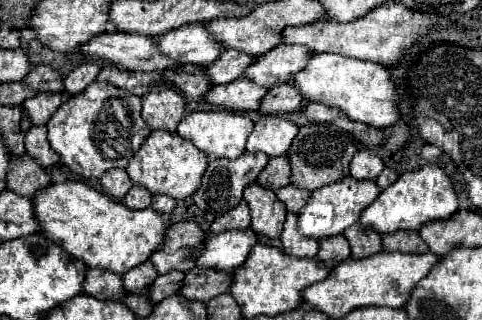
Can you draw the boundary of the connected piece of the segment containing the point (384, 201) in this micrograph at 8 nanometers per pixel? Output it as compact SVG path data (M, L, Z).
M423 165L403 173L397 183L381 191L381 195L363 211L361 223L373 227L377 233L395 233L401 229L419 231L429 221L449 219L457 211L457 193L451 177L439 165Z

